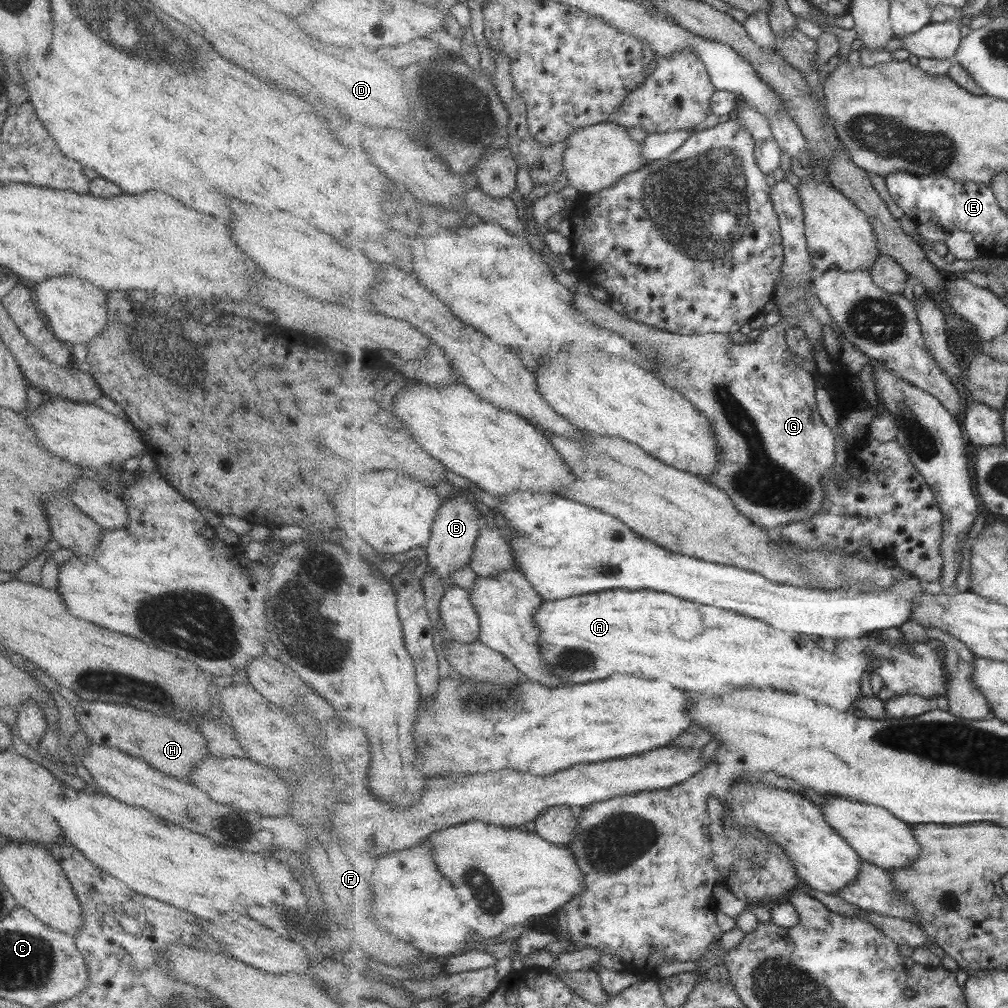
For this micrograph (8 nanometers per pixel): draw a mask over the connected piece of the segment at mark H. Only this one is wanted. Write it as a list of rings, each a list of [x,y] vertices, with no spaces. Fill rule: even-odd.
[[[81,698],[77,699],[73,714],[89,742],[120,750],[176,779],[186,780],[191,774],[191,768],[195,768],[201,758],[210,756],[205,737],[200,731],[184,722],[177,722],[171,716],[155,715],[129,705]]]

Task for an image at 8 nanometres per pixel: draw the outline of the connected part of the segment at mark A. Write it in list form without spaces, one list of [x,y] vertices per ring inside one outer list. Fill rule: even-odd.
[[[614,589],[595,592],[591,596],[544,601],[535,614],[534,622],[541,629],[539,645],[543,660],[547,660],[545,663],[551,668],[549,671],[559,676],[559,679],[571,682],[605,680],[615,672],[637,674],[639,670],[639,674],[649,680],[667,680],[675,688],[687,692],[695,703],[701,696],[727,696],[733,690],[743,688],[775,688],[783,692],[797,692],[799,682],[813,680],[813,700],[831,705],[841,712],[852,711],[853,704],[862,697],[862,683],[865,678],[861,669],[856,669],[849,659],[841,658],[839,648],[833,642],[827,646],[824,637],[783,632],[763,620],[741,614],[737,616],[737,612],[683,600],[683,597],[667,592]],[[705,640],[719,640],[719,646],[709,646]]]

